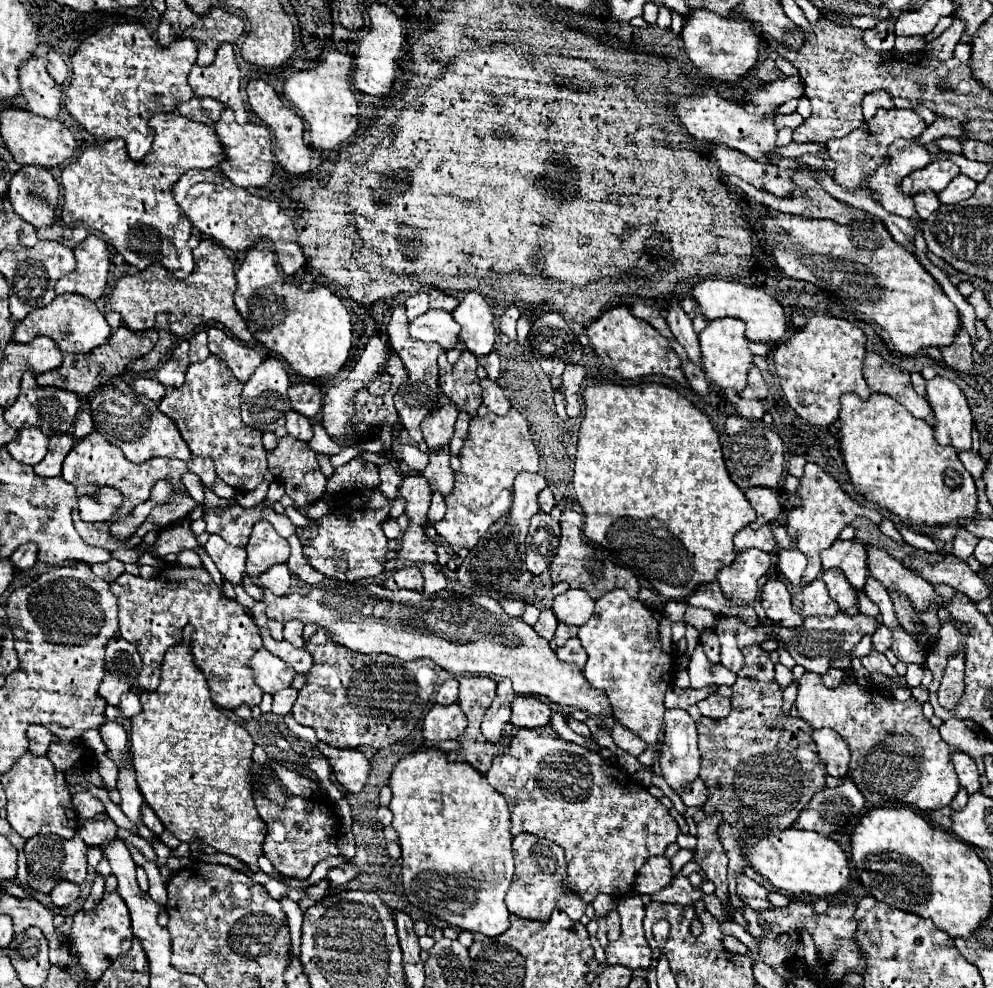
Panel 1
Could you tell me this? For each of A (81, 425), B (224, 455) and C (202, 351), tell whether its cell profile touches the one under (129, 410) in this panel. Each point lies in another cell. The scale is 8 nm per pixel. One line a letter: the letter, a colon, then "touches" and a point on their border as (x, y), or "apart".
A: touches (92, 419)
B: touches (177, 428)
C: apart

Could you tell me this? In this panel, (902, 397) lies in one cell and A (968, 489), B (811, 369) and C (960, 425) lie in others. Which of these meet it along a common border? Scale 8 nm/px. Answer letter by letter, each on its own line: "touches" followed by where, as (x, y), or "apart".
A: touches (901, 404)
B: touches (863, 374)
C: touches (930, 405)

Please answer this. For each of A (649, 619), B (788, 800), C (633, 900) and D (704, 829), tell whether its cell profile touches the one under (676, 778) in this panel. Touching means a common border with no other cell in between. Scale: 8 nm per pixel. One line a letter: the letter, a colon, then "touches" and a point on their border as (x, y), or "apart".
A: touches (662, 717)
B: touches (698, 749)
C: apart
D: apart

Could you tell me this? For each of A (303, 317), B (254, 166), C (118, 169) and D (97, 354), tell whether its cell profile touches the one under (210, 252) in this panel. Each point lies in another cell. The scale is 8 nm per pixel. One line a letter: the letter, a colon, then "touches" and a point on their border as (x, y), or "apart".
A: touches (239, 311)
B: apart
C: touches (169, 270)
D: touches (134, 330)

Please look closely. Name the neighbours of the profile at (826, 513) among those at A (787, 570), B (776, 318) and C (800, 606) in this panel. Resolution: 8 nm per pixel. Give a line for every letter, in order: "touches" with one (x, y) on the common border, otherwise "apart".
A: touches (806, 563)
B: apart
C: touches (811, 581)

